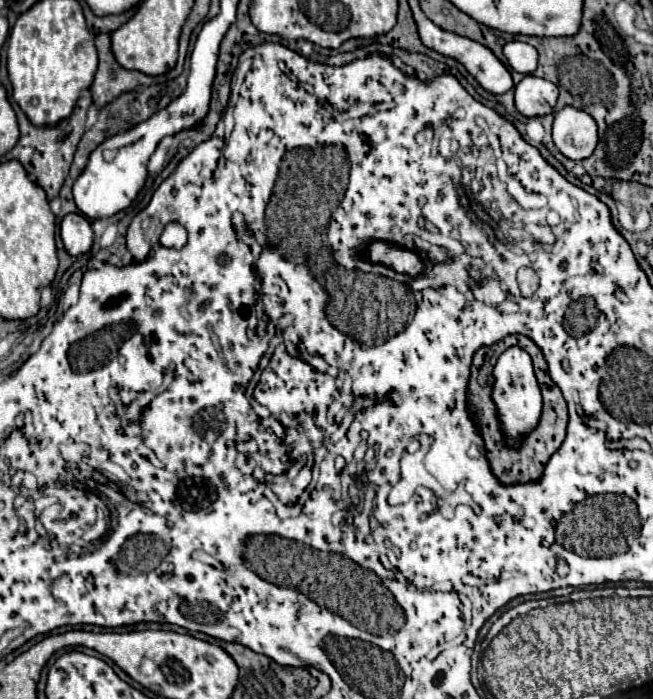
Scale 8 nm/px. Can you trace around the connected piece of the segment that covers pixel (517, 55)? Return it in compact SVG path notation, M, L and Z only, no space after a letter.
M510 41L504 45L504 55L510 63L510 67L518 73L530 75L538 67L538 51L536 47L522 43L522 41Z

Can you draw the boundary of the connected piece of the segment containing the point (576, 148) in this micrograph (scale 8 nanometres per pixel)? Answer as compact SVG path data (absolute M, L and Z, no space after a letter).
M564 107L554 115L552 139L564 157L582 161L596 149L598 127L588 113L574 107Z

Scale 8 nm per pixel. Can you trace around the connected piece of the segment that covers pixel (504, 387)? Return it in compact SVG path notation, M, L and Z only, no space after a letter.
M520 347L506 349L494 365L494 405L498 409L498 421L502 421L502 433L510 445L518 445L518 437L526 437L534 425L538 425L542 415L542 393L534 375L530 355Z

